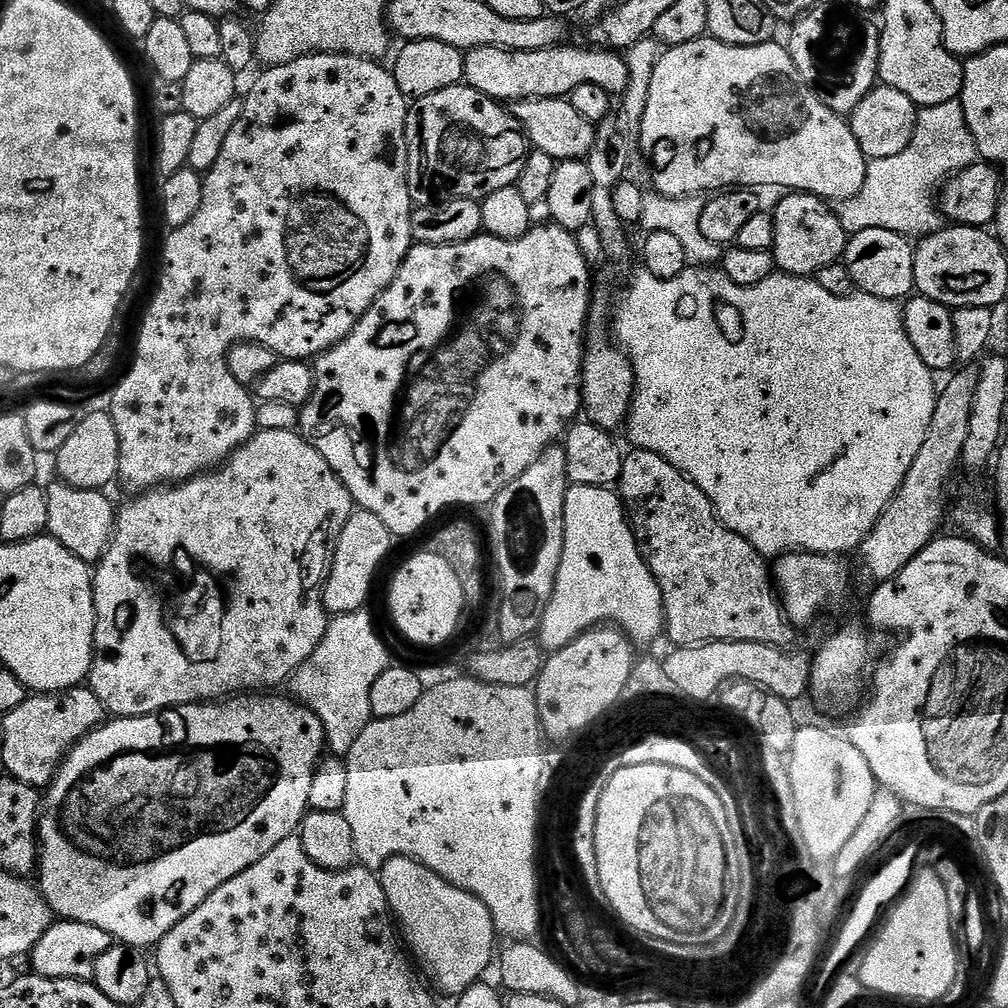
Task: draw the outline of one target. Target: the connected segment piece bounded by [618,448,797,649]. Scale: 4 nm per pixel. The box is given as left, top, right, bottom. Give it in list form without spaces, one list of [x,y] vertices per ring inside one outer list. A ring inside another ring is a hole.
[[[636,448],[632,450],[632,453],[629,451],[622,462],[622,474],[618,481],[618,495],[627,511],[630,530],[636,536],[636,546],[640,549],[644,564],[650,570],[653,580],[656,580],[660,587],[662,628],[666,636],[668,632],[668,640],[672,643],[672,646],[676,648],[695,648],[697,644],[713,644],[716,640],[729,640],[731,644],[734,642],[758,642],[759,644],[772,644],[776,648],[782,649],[792,646],[788,644],[795,642],[797,629],[792,621],[784,615],[779,595],[774,587],[774,576],[770,571],[769,561],[754,545],[746,542],[746,538],[742,538],[724,527],[723,522],[716,517],[716,511],[710,502],[710,498],[706,498],[706,494],[702,494],[702,490],[698,490],[698,486],[694,486],[692,480],[681,474],[670,461],[662,459],[658,454],[654,454],[650,450]]]

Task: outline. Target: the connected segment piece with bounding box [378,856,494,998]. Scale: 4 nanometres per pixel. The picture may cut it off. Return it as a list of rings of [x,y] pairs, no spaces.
[[[395,856],[388,859],[378,870],[380,885],[388,899],[388,909],[391,910],[395,923],[404,924],[402,936],[405,941],[412,940],[413,957],[420,956],[420,964],[428,971],[427,979],[436,980],[440,988],[445,988],[452,998],[459,998],[464,991],[484,976],[483,972],[494,964],[494,948],[492,952],[492,915],[481,900],[474,894],[462,892],[458,886],[449,884],[434,870],[425,868],[417,860],[408,856]]]

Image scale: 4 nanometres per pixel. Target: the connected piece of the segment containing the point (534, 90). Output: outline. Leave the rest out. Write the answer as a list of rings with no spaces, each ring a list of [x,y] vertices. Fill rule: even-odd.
[[[473,48],[464,58],[463,83],[486,94],[491,100],[519,102],[571,97],[578,86],[593,84],[613,94],[623,94],[628,85],[628,67],[616,50],[588,48],[543,48],[533,52],[508,52],[505,48]]]

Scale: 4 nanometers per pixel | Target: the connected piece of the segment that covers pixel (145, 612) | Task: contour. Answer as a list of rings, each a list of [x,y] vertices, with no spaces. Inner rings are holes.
[[[260,430],[255,436],[249,438],[236,452],[228,457],[227,461],[220,465],[219,468],[205,472],[202,476],[193,476],[191,480],[185,480],[175,486],[165,486],[150,492],[137,495],[123,509],[119,509],[116,517],[116,530],[108,549],[104,551],[104,557],[95,565],[94,575],[92,578],[92,589],[94,590],[94,610],[96,611],[96,625],[94,626],[94,650],[96,653],[92,655],[92,669],[88,672],[86,681],[87,687],[92,689],[94,694],[98,694],[98,698],[102,702],[105,713],[111,714],[116,718],[127,718],[130,716],[153,716],[156,712],[162,712],[165,708],[177,708],[179,704],[203,704],[205,702],[220,702],[225,698],[235,697],[237,694],[256,694],[261,690],[272,690],[275,684],[287,681],[296,675],[298,669],[302,666],[302,662],[306,662],[306,658],[310,658],[310,654],[314,654],[314,650],[318,650],[318,642],[322,642],[322,638],[328,629],[328,621],[330,613],[324,609],[324,601],[322,599],[322,585],[325,583],[328,575],[328,569],[332,563],[332,554],[336,550],[336,543],[342,534],[342,530],[346,526],[346,522],[352,517],[354,511],[354,501],[352,495],[346,490],[346,486],[334,474],[334,470],[330,470],[330,466],[326,462],[326,458],[322,458],[322,454],[318,454],[316,447],[308,440],[300,435],[299,431],[291,432],[290,430]]]

